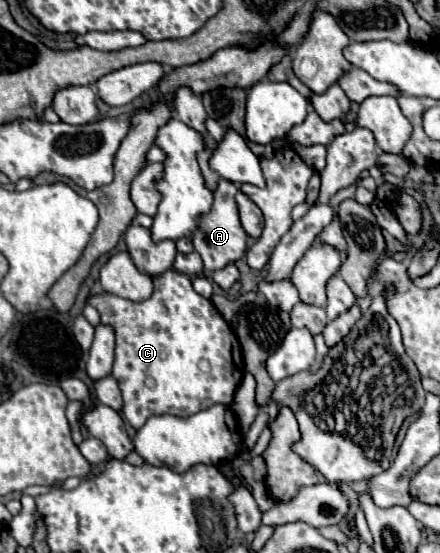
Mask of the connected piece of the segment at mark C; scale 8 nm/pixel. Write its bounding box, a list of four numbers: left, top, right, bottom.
[86,268,244,430]

